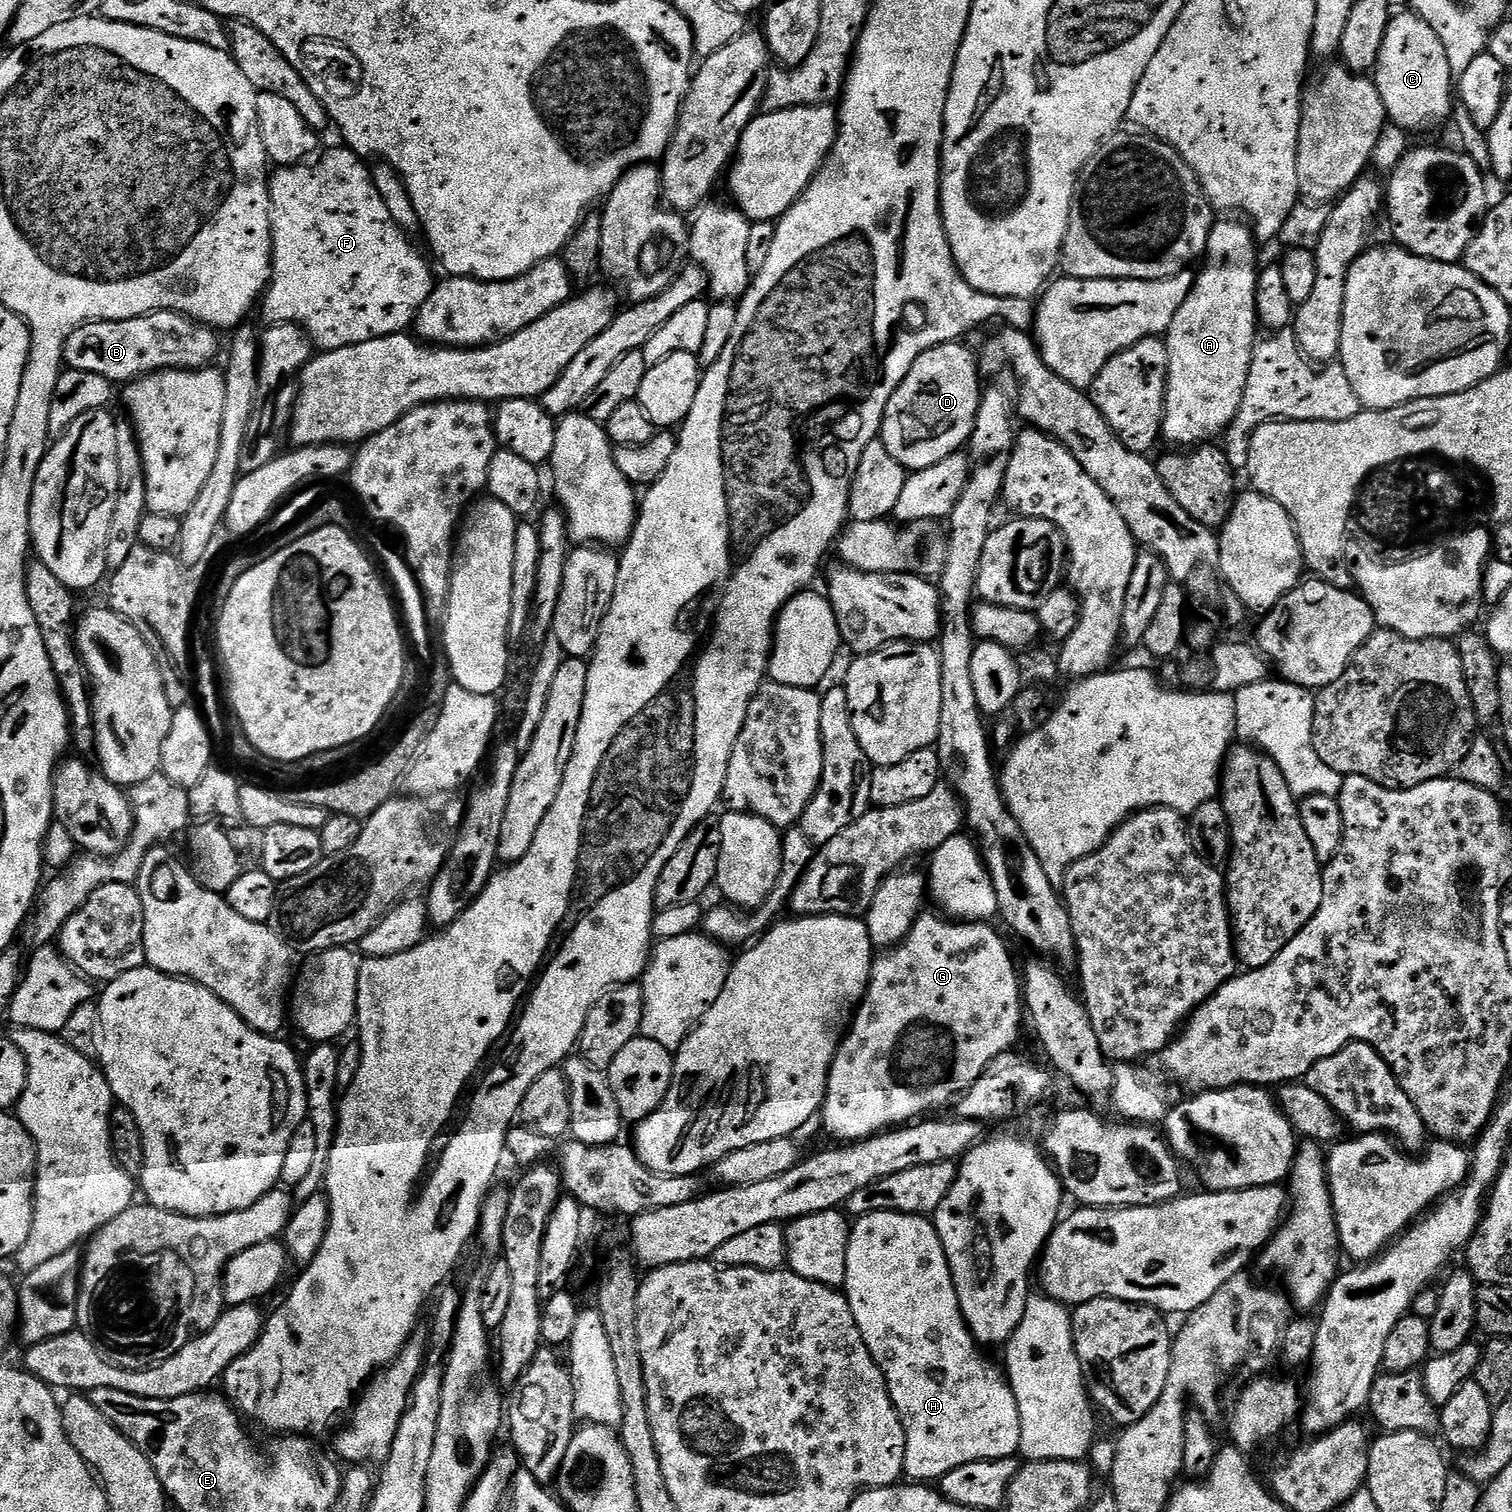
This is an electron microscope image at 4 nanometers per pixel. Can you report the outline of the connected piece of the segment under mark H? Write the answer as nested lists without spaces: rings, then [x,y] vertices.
[[[875,1212],[869,1216],[859,1217],[851,1225],[852,1233],[846,1250],[846,1282],[843,1293],[848,1297],[850,1310],[854,1310],[854,1322],[858,1322],[858,1330],[862,1330],[862,1342],[870,1350],[874,1362],[882,1370],[886,1378],[886,1386],[890,1398],[900,1415],[902,1426],[906,1430],[906,1458],[904,1459],[904,1476],[912,1482],[936,1482],[950,1470],[962,1466],[966,1462],[979,1460],[997,1460],[1007,1456],[1015,1457],[1020,1451],[1020,1415],[1018,1402],[1014,1398],[1014,1390],[1008,1384],[1007,1375],[999,1363],[987,1360],[966,1326],[962,1310],[958,1306],[958,1294],[954,1290],[954,1278],[950,1274],[950,1266],[946,1258],[946,1250],[936,1233],[935,1223],[923,1216],[911,1216],[901,1212]]]

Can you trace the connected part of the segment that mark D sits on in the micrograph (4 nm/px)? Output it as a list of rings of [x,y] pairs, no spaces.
[[[964,342],[939,344],[923,352],[894,390],[880,424],[879,439],[905,468],[917,472],[942,462],[967,445],[980,405],[982,377],[978,356]]]

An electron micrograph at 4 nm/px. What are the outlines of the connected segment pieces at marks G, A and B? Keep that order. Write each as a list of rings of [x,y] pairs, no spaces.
[[[925,910],[920,917],[912,923],[910,934],[901,940],[895,948],[887,949],[883,954],[877,955],[872,961],[872,977],[868,983],[868,995],[860,1001],[860,1007],[856,1009],[850,1027],[845,1031],[840,1049],[836,1051],[836,1057],[832,1063],[832,1069],[828,1075],[828,1093],[824,1099],[822,1120],[824,1116],[824,1128],[833,1136],[836,1142],[855,1142],[866,1140],[869,1136],[877,1135],[885,1130],[891,1130],[897,1126],[907,1126],[929,1114],[936,1114],[939,1108],[951,1105],[960,1099],[965,1092],[978,1082],[980,1075],[1003,1052],[1013,1051],[1020,1040],[1020,1023],[1026,1020],[1026,1005],[1022,999],[1022,980],[1018,975],[1018,964],[1012,961],[1004,940],[992,929],[988,922],[953,922],[935,911]]]
[[[1220,218],[1212,225],[1208,250],[1202,257],[1204,269],[1195,273],[1192,289],[1182,302],[1174,322],[1166,333],[1168,345],[1168,381],[1164,399],[1162,436],[1172,446],[1199,446],[1215,441],[1216,435],[1227,433],[1232,420],[1242,406],[1242,394],[1246,390],[1246,378],[1250,374],[1252,352],[1258,343],[1256,328],[1256,247],[1258,241],[1247,223],[1239,224],[1236,218]]]
[[[152,312],[129,320],[103,320],[97,324],[83,324],[64,347],[64,363],[74,370],[90,370],[90,374],[102,374],[102,378],[113,382],[131,382],[149,372],[163,372],[166,368],[206,368],[213,363],[220,340],[207,324],[188,319],[178,312]]]

